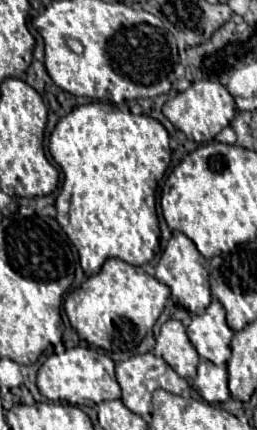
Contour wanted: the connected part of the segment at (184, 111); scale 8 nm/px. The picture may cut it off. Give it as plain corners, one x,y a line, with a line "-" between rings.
193,81
187,91
179,93
177,97
169,99
163,105
163,115
177,129
181,129
187,135
187,139
197,143
213,141
213,137
233,121
235,113
237,113
235,99
229,95
229,91
221,83
215,83
215,81

